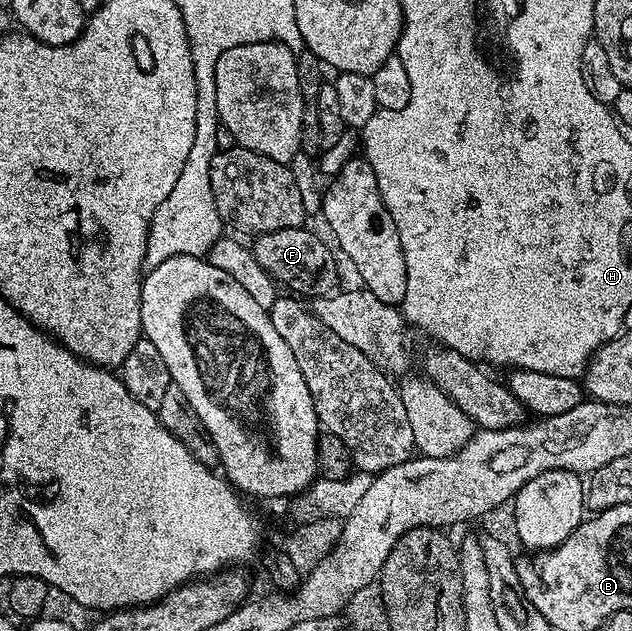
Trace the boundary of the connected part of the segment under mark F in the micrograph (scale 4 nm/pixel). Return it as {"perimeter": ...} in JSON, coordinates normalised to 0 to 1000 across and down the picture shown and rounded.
{"perimeter":[[[457,360],[456,365],[410,369],[397,399],[411,425],[432,444],[459,453],[464,464],[483,469],[514,468],[524,461],[532,444],[530,401],[513,387],[511,380],[486,360]]]}

